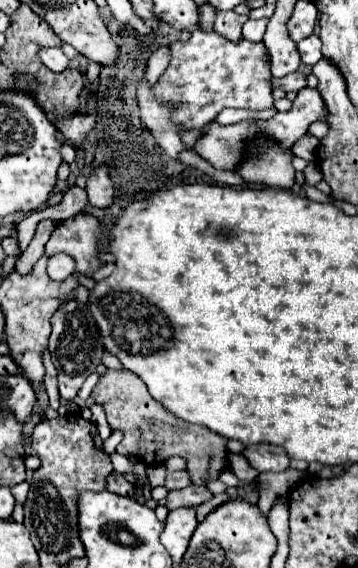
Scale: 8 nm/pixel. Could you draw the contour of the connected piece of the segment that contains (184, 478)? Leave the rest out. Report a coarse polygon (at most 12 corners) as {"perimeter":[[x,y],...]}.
{"perimeter":[[188,471],[166,475],[168,489],[192,485]]}

